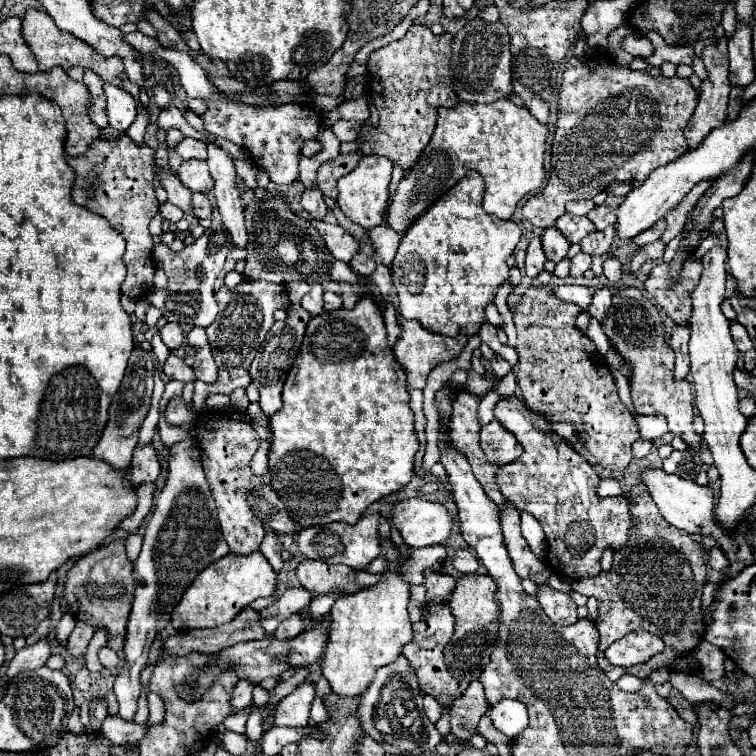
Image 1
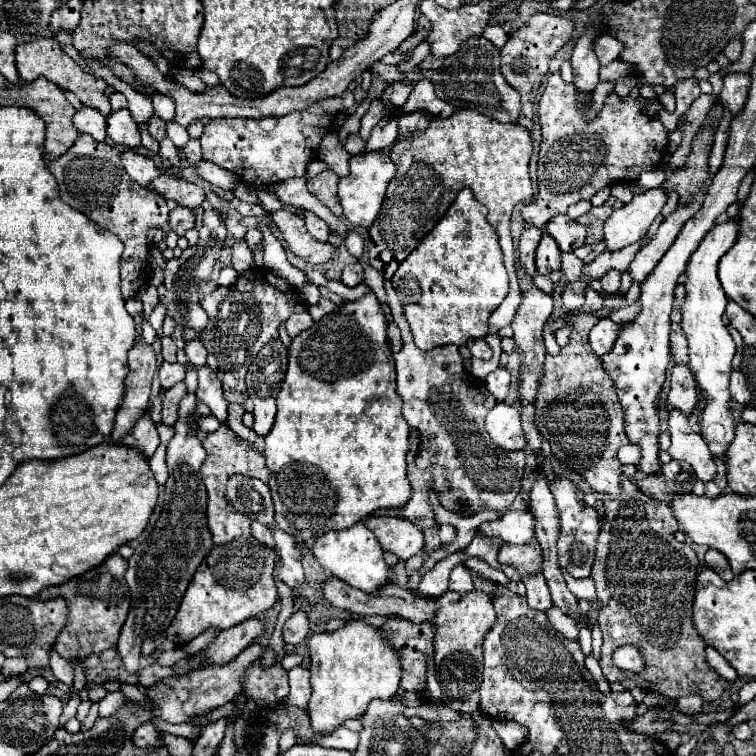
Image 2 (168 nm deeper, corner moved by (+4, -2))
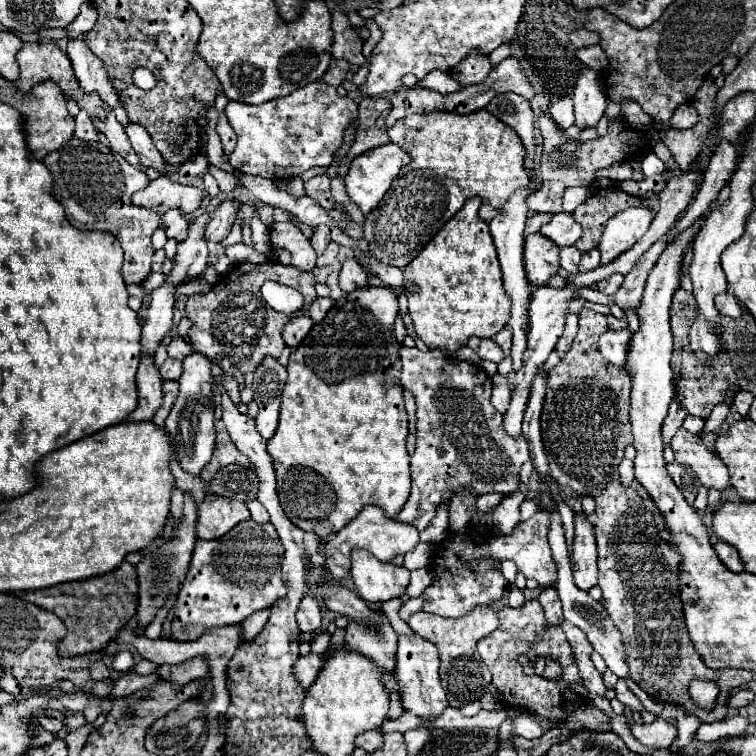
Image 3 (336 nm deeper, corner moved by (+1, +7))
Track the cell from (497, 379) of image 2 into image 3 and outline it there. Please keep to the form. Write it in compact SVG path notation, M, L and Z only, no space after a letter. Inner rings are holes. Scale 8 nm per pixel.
M496 374L492 376L492 404L498 412L506 412L506 406L510 402L510 384L508 384L508 378L502 376L502 374Z

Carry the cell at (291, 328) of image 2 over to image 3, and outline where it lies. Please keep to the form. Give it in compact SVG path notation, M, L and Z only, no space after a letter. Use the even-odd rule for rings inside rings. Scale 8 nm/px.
M304 314L294 316L294 318L284 326L284 332L282 332L284 342L286 342L290 348L296 348L298 342L302 342L302 338L310 332L312 326L314 326L314 322L312 322L310 316L304 316Z

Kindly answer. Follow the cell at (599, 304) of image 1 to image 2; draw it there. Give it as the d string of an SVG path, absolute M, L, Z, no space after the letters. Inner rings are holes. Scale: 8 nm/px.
M601 317L599 323L589 333L589 341L591 341L591 347L593 347L595 355L601 357L607 351L611 351L617 337L619 337L619 327L611 319Z

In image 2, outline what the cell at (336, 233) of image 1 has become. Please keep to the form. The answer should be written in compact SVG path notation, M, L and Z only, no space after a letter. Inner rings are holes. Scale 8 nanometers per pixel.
M275 211L271 215L273 223L281 231L281 239L285 241L285 247L293 251L297 257L311 261L311 263L325 263L333 259L333 247L329 243L319 243L313 239L307 229L305 221L299 215L293 215L289 211Z

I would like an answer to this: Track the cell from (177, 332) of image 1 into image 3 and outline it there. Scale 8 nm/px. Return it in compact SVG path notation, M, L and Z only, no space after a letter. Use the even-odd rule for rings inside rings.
M174 336L172 342L168 344L168 356L170 356L170 358L184 360L190 352L192 352L192 346L190 346L184 338L180 338L180 336Z

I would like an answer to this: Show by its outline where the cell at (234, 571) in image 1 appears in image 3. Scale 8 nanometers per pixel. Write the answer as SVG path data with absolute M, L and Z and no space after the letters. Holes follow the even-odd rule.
M246 520L222 538L198 540L190 562L190 574L176 598L172 638L196 640L210 628L234 626L250 614L270 608L274 600L286 596L286 588L280 580L280 562L282 542L270 522L258 524Z

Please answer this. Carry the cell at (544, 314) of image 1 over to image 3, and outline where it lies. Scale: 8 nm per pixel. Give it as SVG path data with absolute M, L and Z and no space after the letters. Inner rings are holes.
M580 310L580 328L572 342L572 348L566 356L550 370L548 388L542 408L542 438L550 462L550 476L558 482L560 492L570 496L594 496L596 500L596 544L598 544L598 586L602 588L602 606L622 634L626 664L630 678L648 692L656 702L670 702L684 706L688 712L696 714L702 722L718 722L726 716L726 700L732 688L742 688L752 680L752 672L736 668L712 670L704 664L702 656L694 650L694 644L688 636L682 600L680 600L680 552L670 546L670 542L660 538L660 530L652 520L652 512L646 510L644 500L632 486L620 482L618 464L624 458L624 448L632 442L630 434L630 374L602 358L598 352L598 338L608 330L606 316L594 310ZM692 680L712 680L718 684L720 694L712 710L702 710L688 694Z

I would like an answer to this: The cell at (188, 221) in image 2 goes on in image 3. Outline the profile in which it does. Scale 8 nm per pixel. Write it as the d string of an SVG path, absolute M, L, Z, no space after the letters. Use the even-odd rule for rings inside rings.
M172 208L172 210L166 210L164 216L162 216L162 222L160 222L164 228L166 228L166 234L168 238L176 238L178 242L186 240L186 234L188 234L188 218L178 210L178 208Z

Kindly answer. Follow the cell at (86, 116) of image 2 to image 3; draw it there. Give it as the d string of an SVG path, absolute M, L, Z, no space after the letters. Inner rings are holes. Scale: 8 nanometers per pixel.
M80 110L80 114L76 116L76 128L74 128L74 136L82 138L82 140L98 140L100 132L96 130L92 118L88 116L86 110Z

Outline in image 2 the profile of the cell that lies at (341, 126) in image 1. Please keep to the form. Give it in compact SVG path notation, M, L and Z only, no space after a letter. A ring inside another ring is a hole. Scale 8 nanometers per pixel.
M349 135L345 149L347 149L351 155L359 155L359 153L365 151L365 141L363 141L359 135Z

